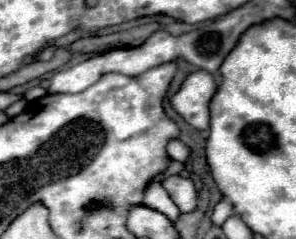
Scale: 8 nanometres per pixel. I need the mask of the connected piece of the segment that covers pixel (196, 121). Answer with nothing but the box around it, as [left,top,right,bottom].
[171,70,217,130]

